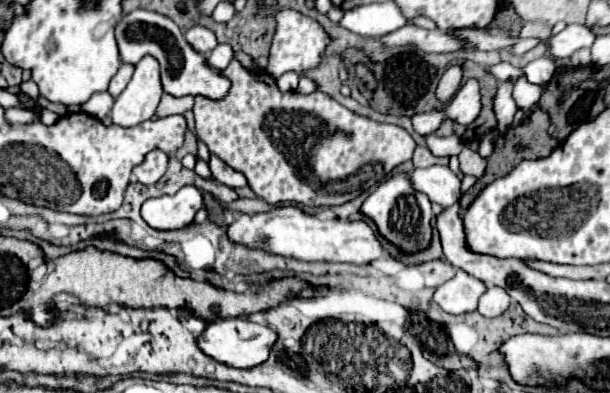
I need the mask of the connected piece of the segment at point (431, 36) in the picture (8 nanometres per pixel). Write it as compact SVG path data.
M406 25L394 33L384 35L382 43L388 47L416 45L418 49L428 53L452 53L452 51L462 51L468 47L466 41L462 41L460 37L454 37L450 31L442 31L442 29L428 31L414 25Z

